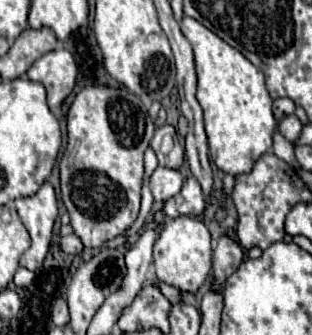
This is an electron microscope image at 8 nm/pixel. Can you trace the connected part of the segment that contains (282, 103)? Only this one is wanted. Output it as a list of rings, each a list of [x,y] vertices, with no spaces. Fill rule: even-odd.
[[[278,98],[274,100],[272,109],[276,120],[280,122],[280,120],[285,115],[293,113],[293,111],[296,109],[296,105],[293,105],[292,100],[290,100],[289,98]]]

